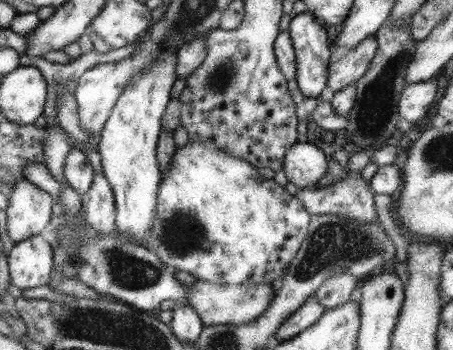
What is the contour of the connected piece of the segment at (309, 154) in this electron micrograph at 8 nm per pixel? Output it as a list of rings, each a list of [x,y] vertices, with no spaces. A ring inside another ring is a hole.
[[[296,142],[285,151],[282,169],[288,183],[292,183],[292,185],[295,185],[296,188],[301,190],[303,188],[310,188],[326,173],[326,156],[314,144]]]

